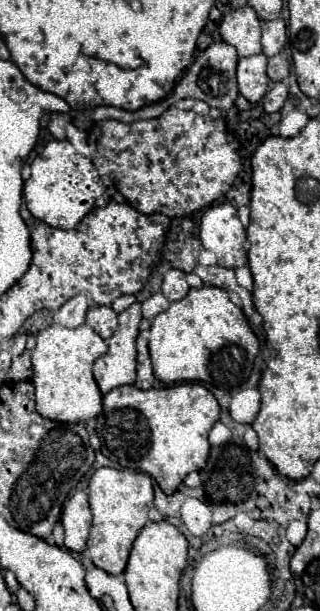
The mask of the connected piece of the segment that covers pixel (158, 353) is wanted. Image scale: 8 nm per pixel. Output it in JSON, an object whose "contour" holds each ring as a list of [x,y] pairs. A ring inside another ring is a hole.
{"contour":[[[212,285],[190,289],[188,295],[152,319],[148,335],[152,371],[171,385],[177,382],[201,382],[226,391],[244,387],[252,361],[259,353],[259,341],[244,321],[240,309],[226,297],[226,291]]]}

